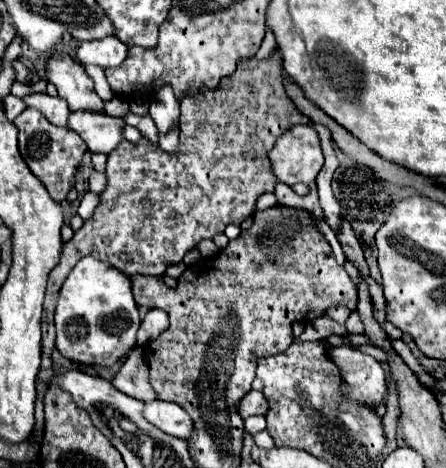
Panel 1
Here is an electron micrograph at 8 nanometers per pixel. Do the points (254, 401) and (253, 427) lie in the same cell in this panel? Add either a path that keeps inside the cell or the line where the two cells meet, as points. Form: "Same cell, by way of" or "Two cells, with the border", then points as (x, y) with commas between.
Two cells, with the border (244, 420), (249, 417), (253, 417), (254, 415), (265, 415)

